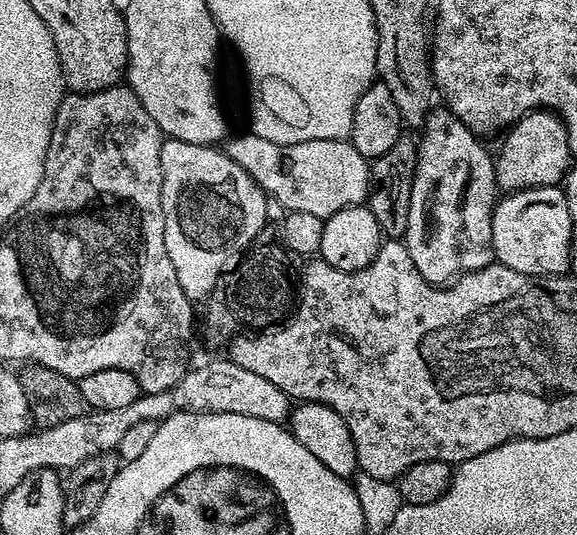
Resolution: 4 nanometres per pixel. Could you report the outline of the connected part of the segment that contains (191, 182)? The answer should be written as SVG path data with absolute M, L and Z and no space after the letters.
M169 138L163 139L162 149L160 150L160 170L162 171L162 205L164 206L164 246L166 247L166 253L168 258L172 258L172 267L176 270L176 278L179 280L184 294L190 297L191 301L198 302L201 296L202 299L209 297L219 278L241 262L248 249L257 240L260 229L267 227L266 204L268 205L268 197L261 186L243 168L236 166L236 162L232 162L232 158L228 158L225 151L218 146L193 144L192 142Z

